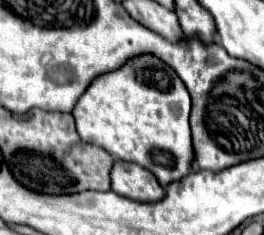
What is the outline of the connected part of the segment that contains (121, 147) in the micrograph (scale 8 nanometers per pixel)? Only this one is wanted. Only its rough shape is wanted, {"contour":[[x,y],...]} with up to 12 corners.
{"contour":[[154,55],[98,75],[80,139],[162,187],[190,173],[190,95]]}

